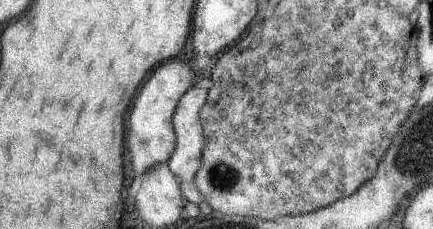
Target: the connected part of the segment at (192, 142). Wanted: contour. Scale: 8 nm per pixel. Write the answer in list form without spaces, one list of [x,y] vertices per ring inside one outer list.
[[[193,86],[180,98],[172,121],[176,132],[176,147],[171,153],[167,166],[171,172],[179,179],[180,187],[186,202],[195,202],[199,205],[205,201],[205,197],[196,185],[196,172],[202,165],[202,152],[204,149],[204,130],[200,119],[200,110],[207,102],[207,92],[201,90],[201,86]]]

